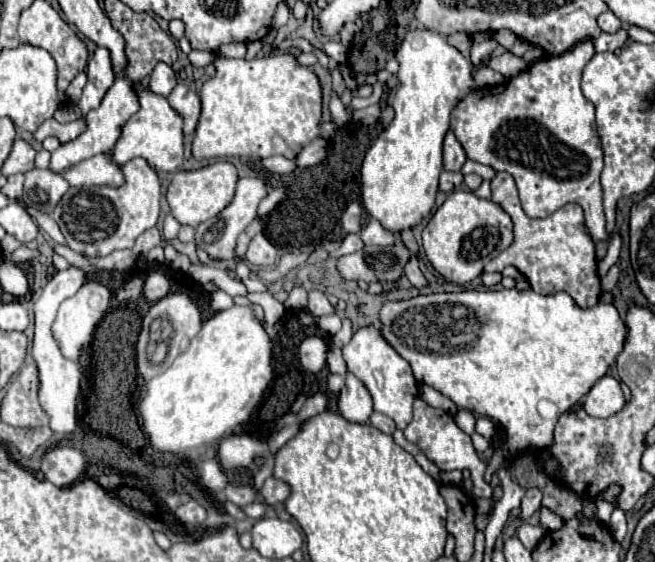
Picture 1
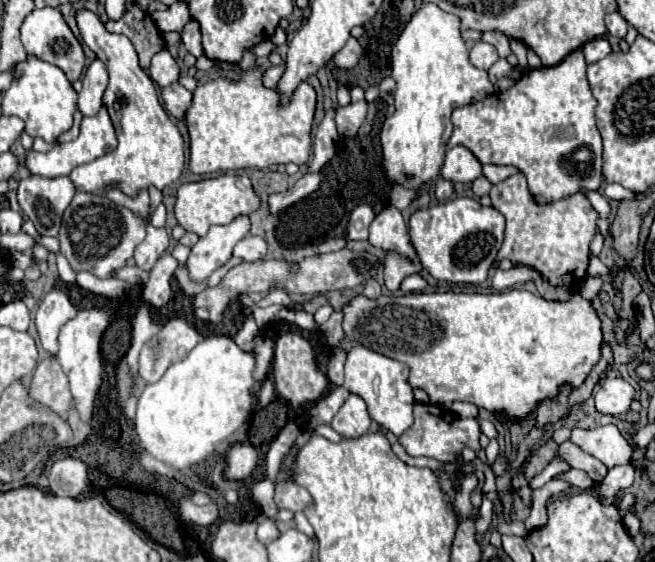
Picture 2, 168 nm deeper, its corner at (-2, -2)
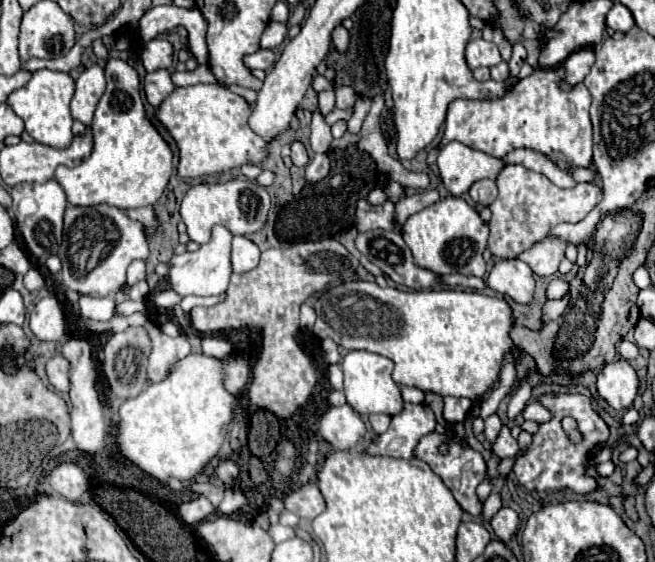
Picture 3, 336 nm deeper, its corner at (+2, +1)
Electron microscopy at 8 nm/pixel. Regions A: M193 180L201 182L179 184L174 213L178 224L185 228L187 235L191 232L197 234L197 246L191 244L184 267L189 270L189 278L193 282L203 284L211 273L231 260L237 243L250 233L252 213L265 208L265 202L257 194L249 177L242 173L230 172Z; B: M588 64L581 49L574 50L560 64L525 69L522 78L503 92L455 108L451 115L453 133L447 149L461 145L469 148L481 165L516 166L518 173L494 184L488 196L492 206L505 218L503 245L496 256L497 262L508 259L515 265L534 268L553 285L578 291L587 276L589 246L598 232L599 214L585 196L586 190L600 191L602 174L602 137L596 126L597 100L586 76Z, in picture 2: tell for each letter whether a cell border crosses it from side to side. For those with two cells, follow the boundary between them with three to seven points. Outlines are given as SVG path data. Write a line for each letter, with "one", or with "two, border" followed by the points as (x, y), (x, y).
A: two, border (249, 217), (241, 215), (226, 224), (214, 224), (202, 237), (197, 239)
B: two, border (518, 171), (526, 178), (529, 191), (541, 202), (558, 199), (576, 191), (584, 193)

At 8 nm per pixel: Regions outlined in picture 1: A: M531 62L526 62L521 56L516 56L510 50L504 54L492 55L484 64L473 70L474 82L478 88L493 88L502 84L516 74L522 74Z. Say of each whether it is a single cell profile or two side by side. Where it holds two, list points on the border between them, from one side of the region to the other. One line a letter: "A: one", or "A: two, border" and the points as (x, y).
A: two, border (484, 62), (492, 69), (498, 71), (505, 79)

